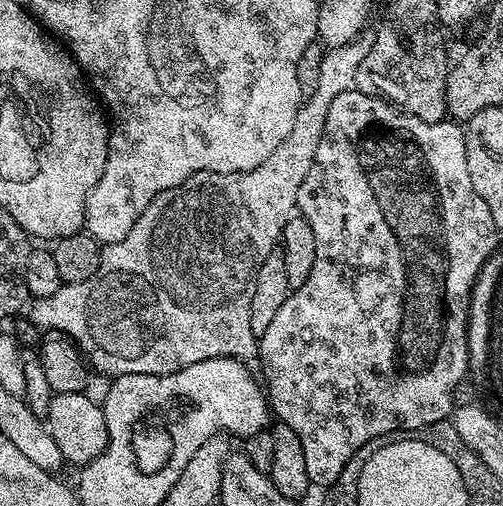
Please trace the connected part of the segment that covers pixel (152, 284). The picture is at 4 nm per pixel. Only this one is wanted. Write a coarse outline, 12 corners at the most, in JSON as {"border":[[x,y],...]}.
{"border":[[373,35],[287,141],[156,195],[28,311],[109,377],[259,351],[259,265]]}

